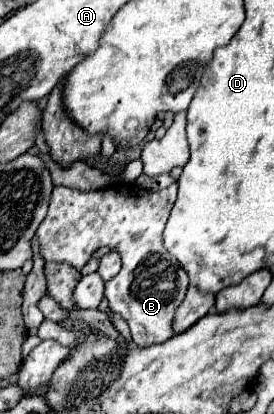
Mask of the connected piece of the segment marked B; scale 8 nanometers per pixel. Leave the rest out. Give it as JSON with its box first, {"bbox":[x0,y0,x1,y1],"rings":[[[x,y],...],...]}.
{"bbox":[35,183,187,347],"rings":[[[177,183],[153,193],[141,193],[131,185],[113,185],[87,193],[55,187],[49,213],[35,233],[43,261],[69,263],[81,269],[101,247],[115,249],[121,255],[123,267],[117,277],[105,283],[105,297],[109,299],[111,311],[127,321],[133,341],[139,347],[171,339],[175,307],[179,307],[187,293],[187,273],[163,247],[163,229],[175,199]]]}

